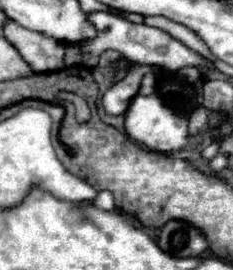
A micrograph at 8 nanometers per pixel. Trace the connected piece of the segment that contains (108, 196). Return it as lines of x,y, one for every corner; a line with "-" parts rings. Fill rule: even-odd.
101,190
95,198
95,206
101,208
101,210
115,210
115,204
113,204
113,194
109,190

